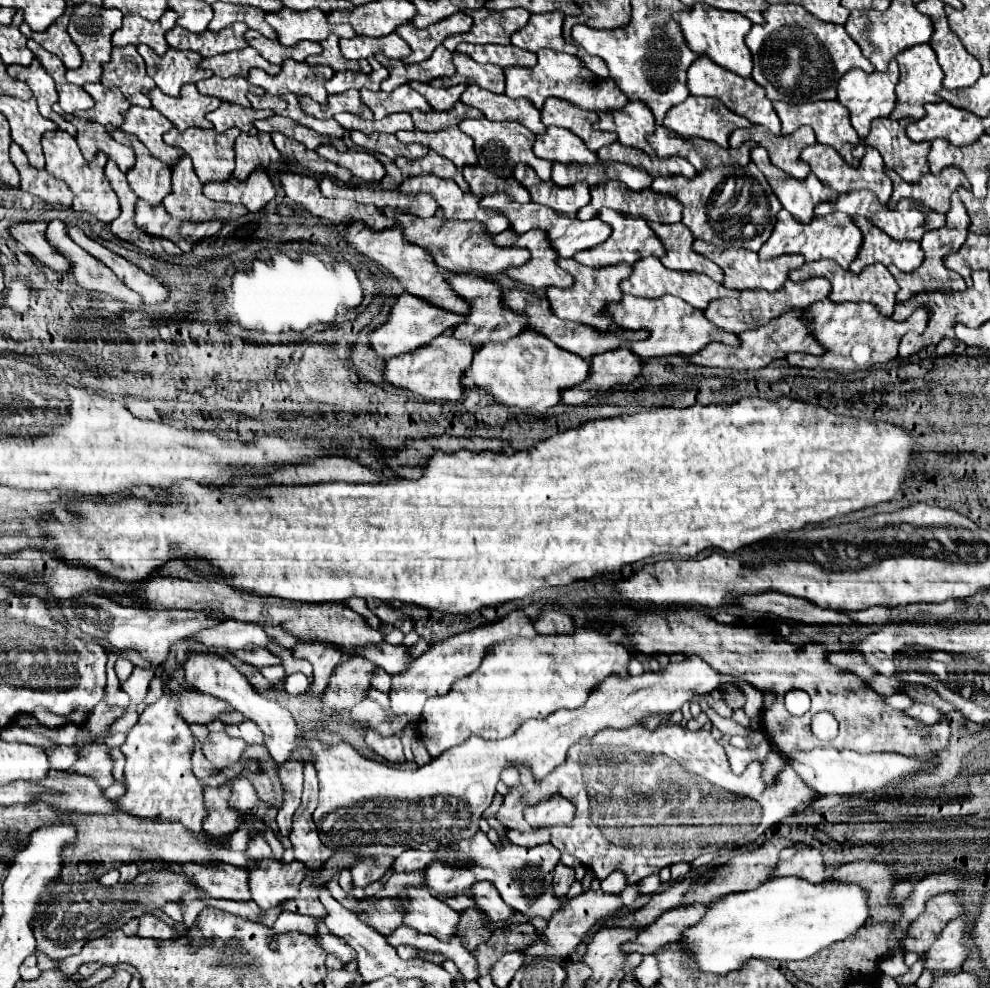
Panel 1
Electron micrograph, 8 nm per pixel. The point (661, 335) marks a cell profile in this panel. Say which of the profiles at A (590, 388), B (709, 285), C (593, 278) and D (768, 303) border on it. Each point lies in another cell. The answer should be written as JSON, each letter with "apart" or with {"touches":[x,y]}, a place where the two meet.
{"A":{"touches":[634,353]},"B":{"touches":[663,296]},"C":{"touches":[610,303]},"D":{"touches":[718,326]}}

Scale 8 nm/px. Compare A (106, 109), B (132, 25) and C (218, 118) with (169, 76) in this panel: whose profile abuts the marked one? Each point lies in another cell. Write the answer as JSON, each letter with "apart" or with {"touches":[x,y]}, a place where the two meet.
{"A":"apart","B":{"touches":[152,49]},"C":"apart"}

